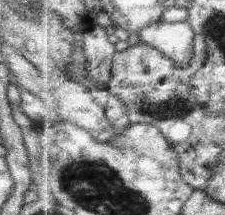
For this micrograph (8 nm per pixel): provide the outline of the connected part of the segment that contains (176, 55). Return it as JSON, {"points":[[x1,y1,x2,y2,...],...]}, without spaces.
{"points":[[158,21,136,32,139,39,153,45,157,50,183,67,189,66,193,59,194,38,196,32,188,21]]}

